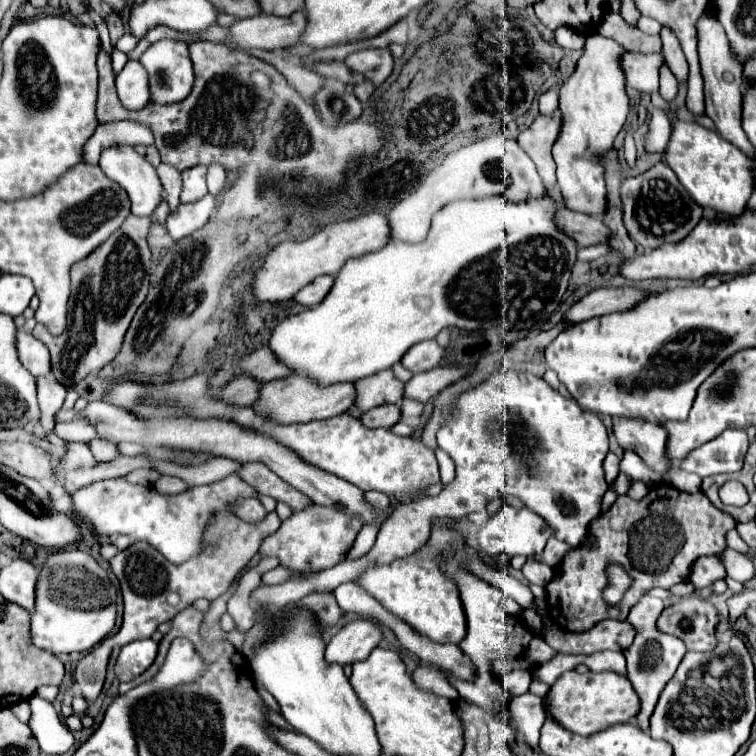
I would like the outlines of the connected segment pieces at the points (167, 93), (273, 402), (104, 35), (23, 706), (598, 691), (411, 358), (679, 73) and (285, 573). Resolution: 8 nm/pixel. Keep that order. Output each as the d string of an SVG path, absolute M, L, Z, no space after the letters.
M162 38L142 54L140 62L148 70L152 100L172 104L184 100L194 82L188 45L172 38Z
M290 374L282 380L272 380L270 384L264 384L260 400L254 404L254 408L264 416L272 416L280 424L292 424L292 422L312 422L344 414L354 406L354 402L356 402L356 388L352 382L322 386L314 384L314 380L306 380L306 376Z
M88 8L88 10L89 10L89 14L90 14L92 20L99 32L102 47L107 52L107 54L111 55L114 46L111 44L109 30L108 30L107 24L105 22L105 19L100 17L92 9Z
M22 700L22 702L18 702L18 704L14 704L12 706L12 712L14 712L14 716L18 716L18 720L22 720L24 724L30 720L30 704L28 704L28 700Z
M576 670L564 672L550 688L550 714L568 730L590 736L594 732L606 730L620 722L632 722L640 712L640 700L634 692L634 686L630 686L628 676L616 674L616 672L584 672L578 674Z
M426 340L426 342L414 344L414 348L410 348L406 356L402 358L402 364L412 374L418 374L418 372L426 372L430 368L440 366L442 356L444 356L444 348L438 346L436 340Z
M662 28L660 36L662 36L662 44L664 44L662 54L666 58L668 68L678 78L678 82L686 82L688 80L688 62L686 62L686 56L684 56L682 48L680 48L678 38L670 30L666 30L666 28Z
M278 566L278 568L274 568L262 576L262 584L284 584L290 578L292 578L292 570Z

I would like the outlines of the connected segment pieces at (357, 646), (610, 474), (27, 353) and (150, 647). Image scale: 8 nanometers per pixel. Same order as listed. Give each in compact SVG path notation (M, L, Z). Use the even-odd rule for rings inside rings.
M358 618L348 622L338 630L338 634L326 646L326 660L344 664L354 664L366 660L370 650L382 640L382 628L368 618Z
M609 451L603 462L603 468L605 471L605 478L608 484L612 483L620 474L619 471L620 458L613 452Z
M18 330L16 348L18 348L20 362L24 364L26 370L30 370L30 374L34 378L48 376L52 372L52 368L50 368L50 352L40 340L26 334L24 330Z
M134 640L126 644L120 650L120 656L114 668L120 682L130 682L136 676L140 676L144 670L148 670L156 658L156 650L158 650L158 644L154 640Z

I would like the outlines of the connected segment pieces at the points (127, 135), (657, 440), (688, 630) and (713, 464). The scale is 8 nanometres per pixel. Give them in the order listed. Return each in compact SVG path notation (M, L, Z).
M134 120L100 124L98 130L94 132L94 136L84 146L84 162L98 164L102 148L106 148L110 144L130 144L130 146L144 144L144 146L150 146L150 144L154 144L154 136L152 136L150 128L146 128L146 124L138 124Z
M614 418L614 434L622 448L634 450L650 470L664 474L670 470L672 462L666 456L666 440L668 432L664 426L634 420L634 418Z
M690 596L664 608L662 616L658 618L660 632L678 636L684 640L688 650L694 652L712 652L716 648L716 624L716 608L700 596Z
M726 430L722 436L694 448L680 464L682 470L694 472L702 478L724 472L738 472L748 450L748 436L744 430Z

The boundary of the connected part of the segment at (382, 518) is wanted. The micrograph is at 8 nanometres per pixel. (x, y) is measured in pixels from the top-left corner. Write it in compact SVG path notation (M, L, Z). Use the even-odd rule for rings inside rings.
M90 402L84 410L82 410L82 418L90 420L90 424L94 424L94 430L98 432L100 438L110 440L114 444L120 442L136 442L142 444L144 448L150 446L170 446L170 448L188 448L188 450L196 450L196 452L210 452L212 456L224 456L236 462L264 462L272 472L276 472L284 482L288 482L290 486L298 488L300 492L304 492L314 504L320 506L332 506L336 510L344 510L348 516L360 518L362 524L384 524L394 508L374 508L366 498L364 498L364 490L360 490L358 486L336 478L328 472L318 470L316 466L306 464L304 460L300 460L294 452L290 452L288 448L282 448L278 442L254 432L254 430L246 430L242 426L238 426L232 420L194 420L194 418L170 418L170 420L140 420L136 416L132 416L130 412L116 408L112 404L106 402Z

